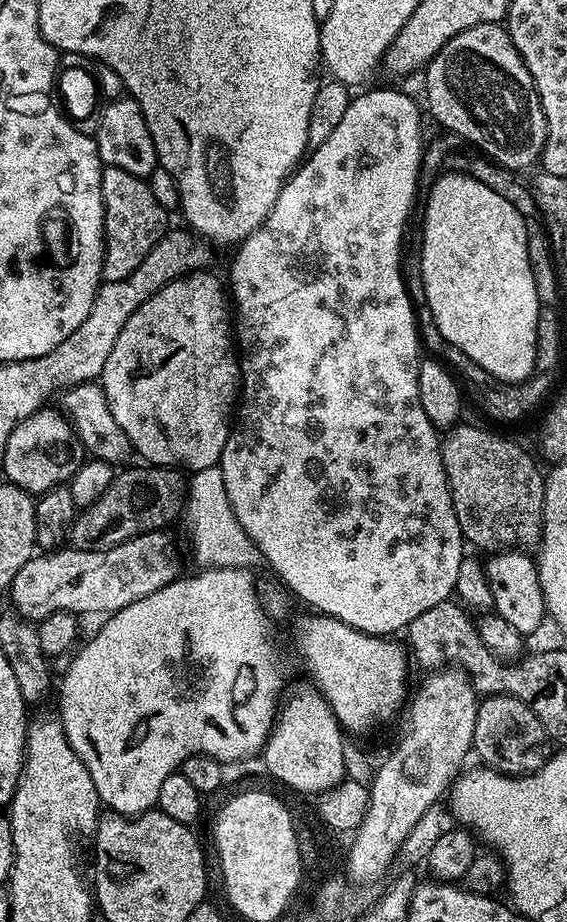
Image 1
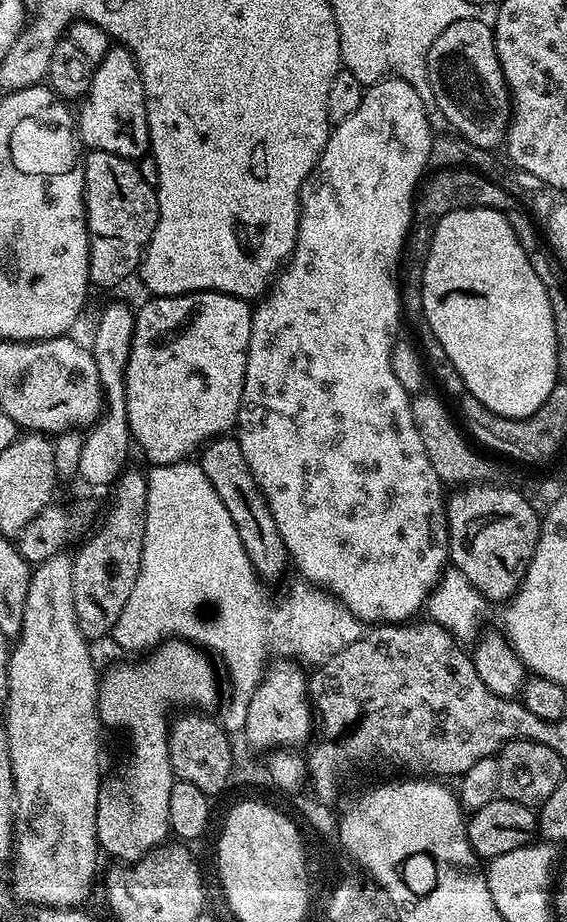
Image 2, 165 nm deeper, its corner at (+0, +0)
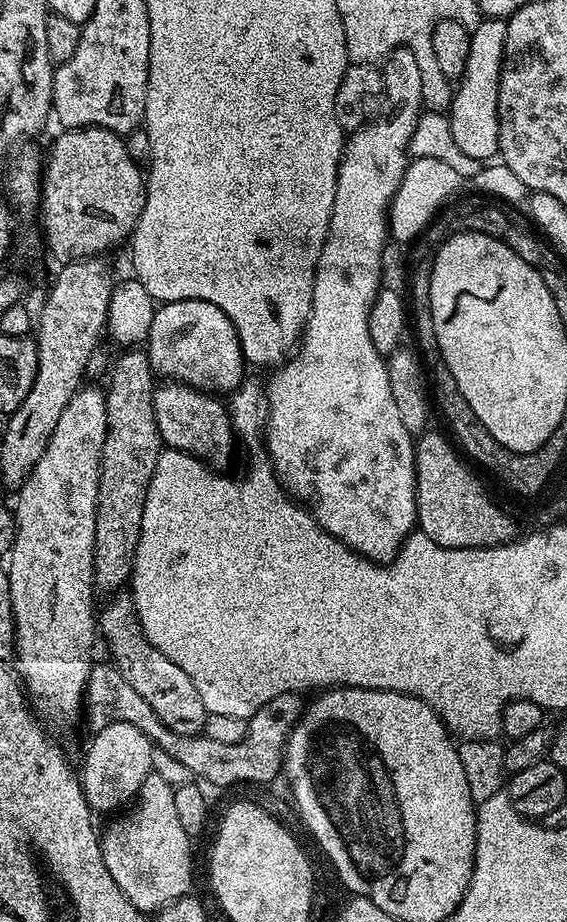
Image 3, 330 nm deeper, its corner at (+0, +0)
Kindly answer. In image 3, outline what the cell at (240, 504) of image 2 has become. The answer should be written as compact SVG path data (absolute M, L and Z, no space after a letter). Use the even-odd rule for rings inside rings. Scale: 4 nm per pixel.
M164 382L152 393L154 402L154 422L158 422L160 443L165 449L173 448L188 452L203 460L213 470L224 470L232 460L232 451L238 448L238 437L232 428L232 417L226 411L223 399L211 392L191 388L189 384Z

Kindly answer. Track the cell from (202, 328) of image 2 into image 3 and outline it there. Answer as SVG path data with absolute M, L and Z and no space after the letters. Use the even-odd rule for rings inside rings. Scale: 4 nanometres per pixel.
M183 300L161 303L156 308L146 351L157 377L189 384L202 392L231 394L245 383L246 361L240 349L240 339L226 314L210 302Z

